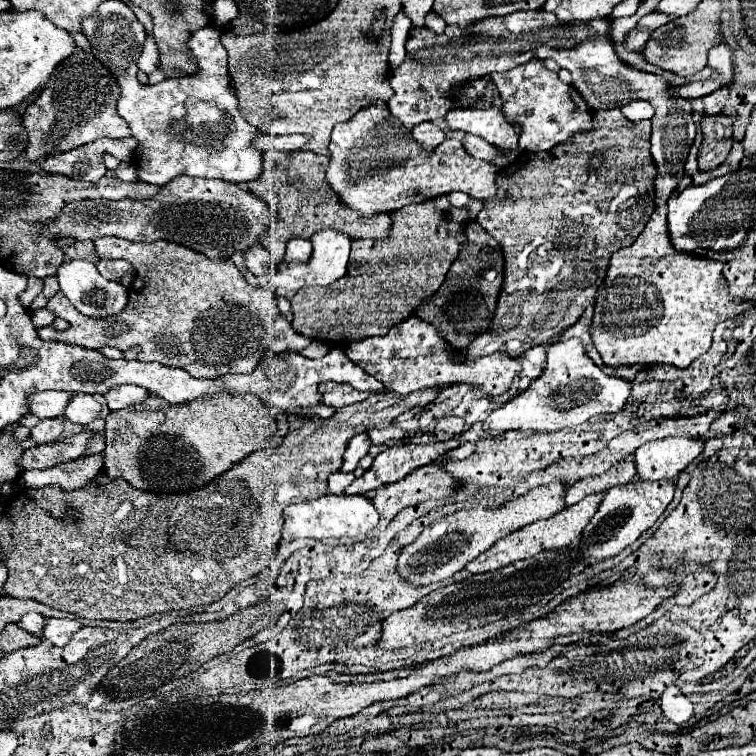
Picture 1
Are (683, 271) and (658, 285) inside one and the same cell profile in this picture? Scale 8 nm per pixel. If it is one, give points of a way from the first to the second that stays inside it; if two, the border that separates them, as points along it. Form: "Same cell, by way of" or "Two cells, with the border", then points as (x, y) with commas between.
Same cell, by way of (674, 282)

